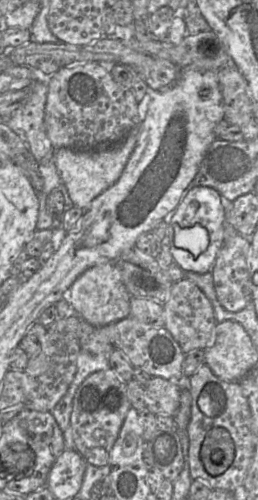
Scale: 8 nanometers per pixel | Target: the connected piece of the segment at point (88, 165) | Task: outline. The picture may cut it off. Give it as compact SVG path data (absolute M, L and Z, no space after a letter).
M139 124L117 145L98 149L80 150L59 148L54 150L54 163L74 206L87 210L91 202L112 186L121 176L132 154L139 135Z

